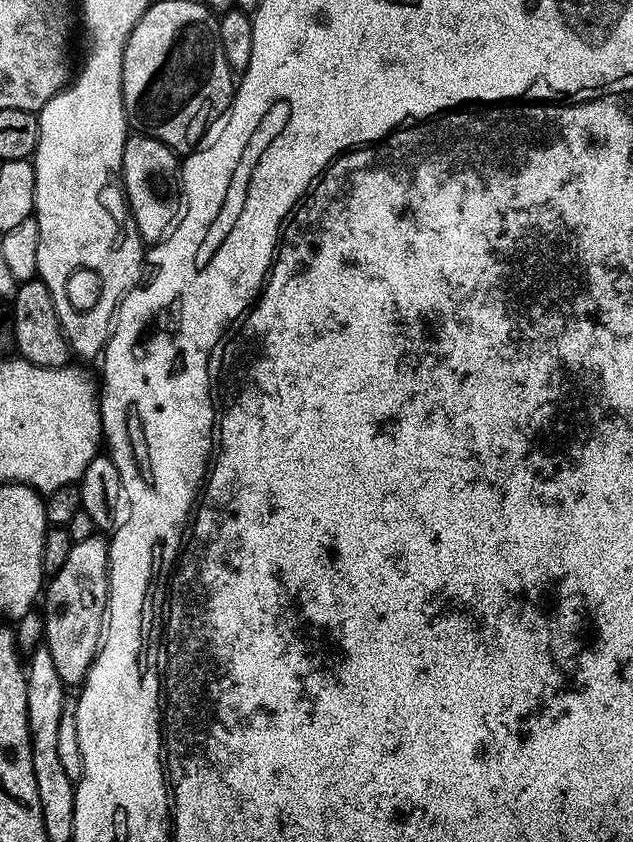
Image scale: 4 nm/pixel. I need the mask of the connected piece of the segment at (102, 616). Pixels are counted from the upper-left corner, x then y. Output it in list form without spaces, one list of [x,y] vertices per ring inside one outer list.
[[[95,534],[73,543],[62,570],[51,573],[42,592],[42,644],[50,650],[65,686],[83,685],[106,631],[109,541],[102,537]]]

